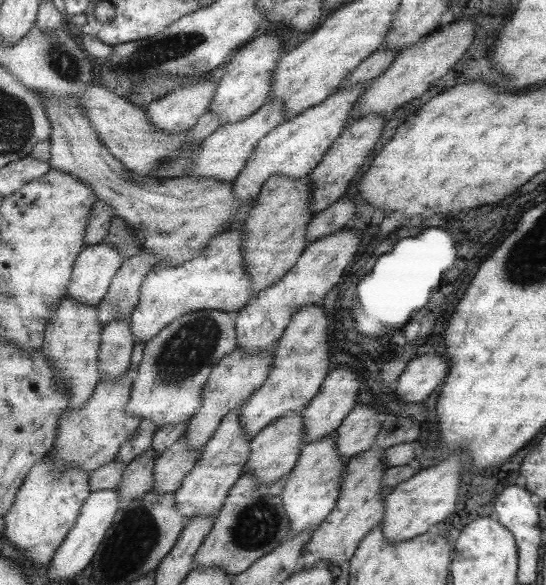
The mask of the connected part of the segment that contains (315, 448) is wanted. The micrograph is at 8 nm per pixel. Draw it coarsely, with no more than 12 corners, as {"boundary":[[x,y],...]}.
{"boundary":[[336,433],[305,444],[282,479],[289,538],[337,506],[348,463]]}

